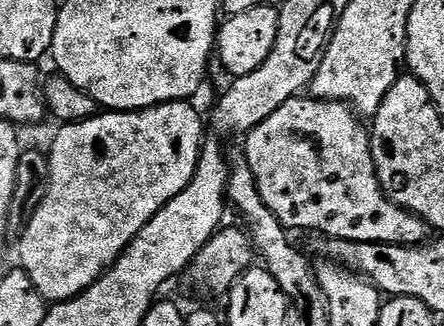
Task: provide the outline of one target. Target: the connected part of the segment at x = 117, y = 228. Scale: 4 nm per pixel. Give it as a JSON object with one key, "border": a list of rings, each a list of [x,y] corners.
{"border":[[[168,101],[166,105],[157,105],[154,109],[143,109],[140,111],[105,111],[95,117],[89,117],[85,121],[74,121],[72,123],[65,123],[60,126],[61,130],[56,131],[55,136],[52,138],[51,144],[47,149],[47,156],[49,161],[49,186],[46,189],[46,197],[42,199],[36,210],[30,215],[29,222],[26,224],[25,229],[20,234],[19,241],[21,241],[21,261],[19,261],[20,268],[24,269],[25,273],[31,279],[31,283],[35,283],[35,287],[39,292],[45,296],[46,302],[56,303],[59,301],[69,301],[73,297],[79,296],[84,289],[90,289],[95,282],[100,279],[109,269],[115,264],[117,258],[121,256],[126,247],[129,246],[135,239],[135,235],[139,235],[139,231],[143,231],[143,227],[147,227],[147,223],[152,217],[158,213],[171,199],[175,199],[175,195],[179,195],[189,184],[197,170],[197,160],[201,157],[201,147],[203,144],[203,136],[201,137],[201,117],[192,109],[192,104],[189,101]]]}

